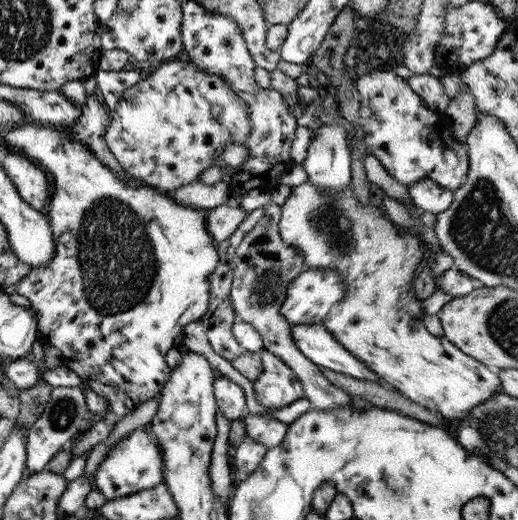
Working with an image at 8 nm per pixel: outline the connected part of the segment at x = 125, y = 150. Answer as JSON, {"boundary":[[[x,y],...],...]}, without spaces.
{"boundary":[[[186,56],[164,61],[162,66],[138,84],[126,88],[122,92],[118,108],[111,114],[111,122],[104,134],[110,152],[130,177],[166,193],[200,180],[202,171],[215,165],[218,154],[224,151],[227,143],[244,144],[250,133],[248,106],[238,98],[238,94],[234,94],[230,82],[222,80],[222,76],[198,70]]]}

